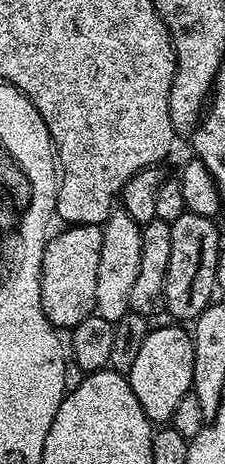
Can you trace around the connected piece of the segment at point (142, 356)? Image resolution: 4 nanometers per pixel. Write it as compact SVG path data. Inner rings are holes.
M178 324L163 325L148 332L141 349L137 352L129 374L133 395L153 423L170 422L177 403L187 393L192 392L195 383L195 338L186 328ZM179 328L179 329L178 329Z

